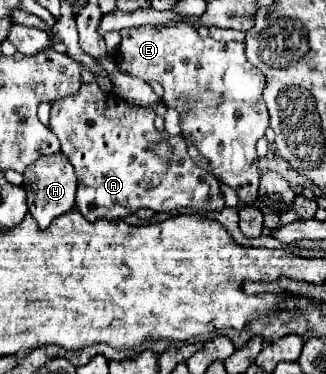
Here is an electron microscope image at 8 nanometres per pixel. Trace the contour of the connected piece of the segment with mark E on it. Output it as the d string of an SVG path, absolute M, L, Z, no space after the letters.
M140 26L126 28L120 32L122 44L116 52L118 68L130 76L136 76L144 82L160 82L164 88L164 102L168 108L178 110L182 132L192 138L202 156L212 162L214 176L224 184L232 186L242 204L252 204L258 192L258 156L254 144L264 136L268 128L268 108L262 100L264 90L264 74L250 66L244 44L242 42L223 42L208 38L200 38L200 34L190 26Z

